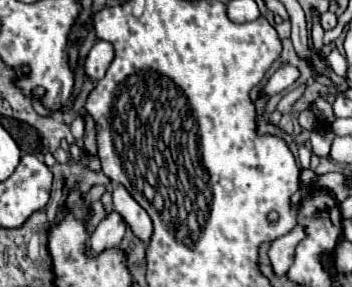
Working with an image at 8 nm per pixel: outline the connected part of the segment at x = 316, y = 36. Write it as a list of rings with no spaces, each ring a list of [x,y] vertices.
[[[315,17],[315,25],[313,25],[313,31],[311,31],[311,37],[313,37],[313,47],[315,47],[317,55],[323,57],[323,53],[321,53],[321,49],[323,49],[323,29],[321,29],[317,17]]]

